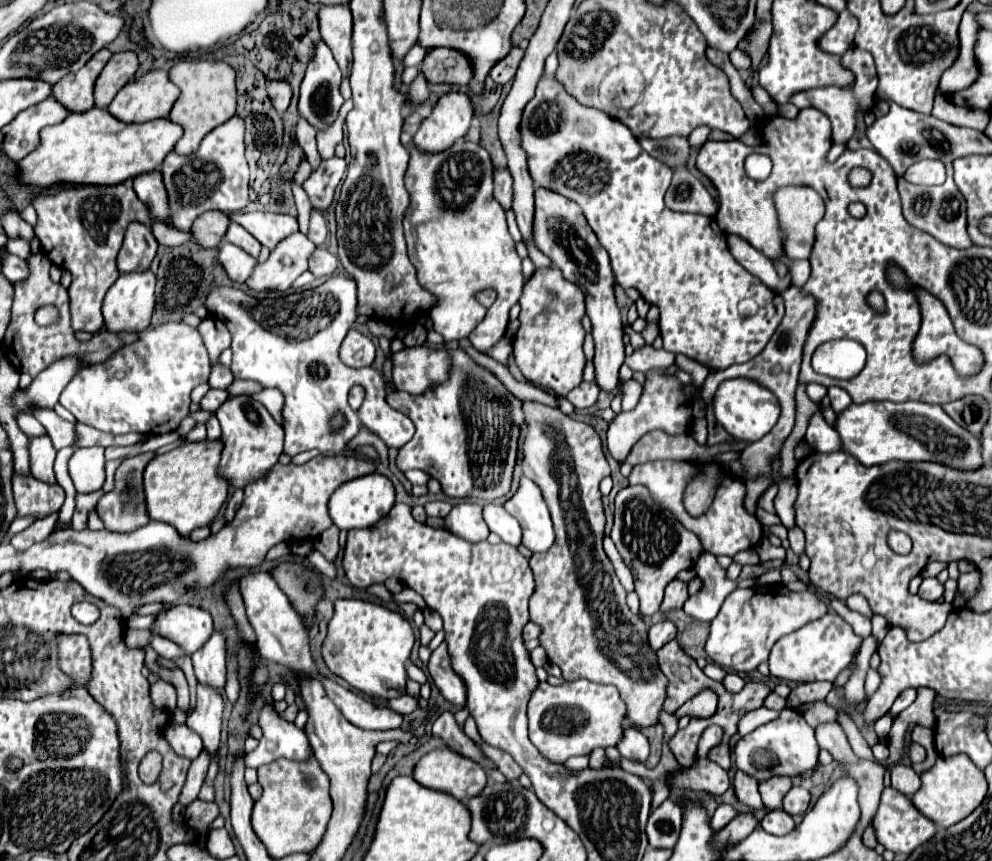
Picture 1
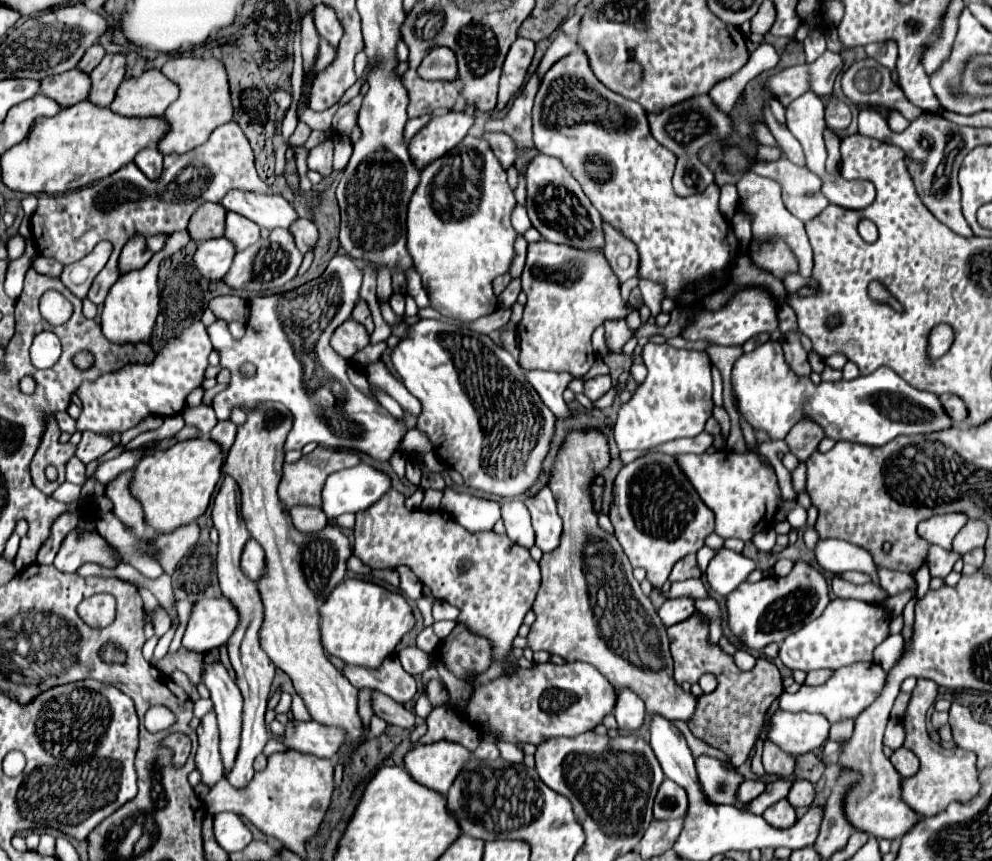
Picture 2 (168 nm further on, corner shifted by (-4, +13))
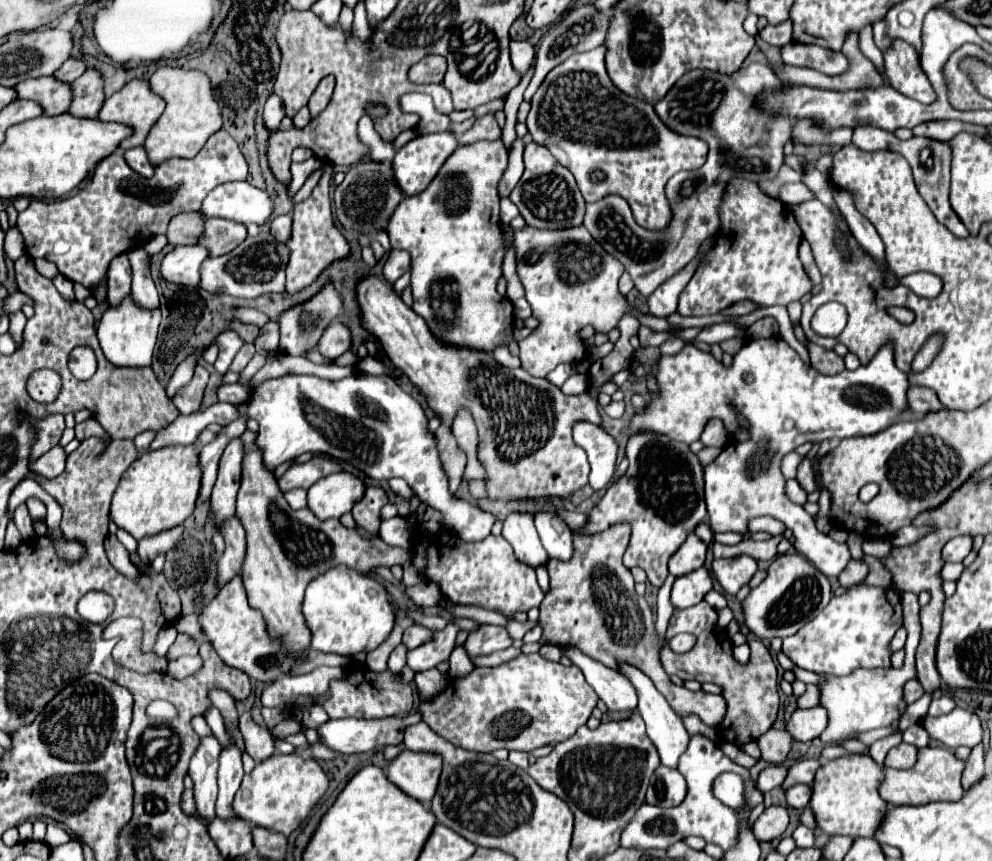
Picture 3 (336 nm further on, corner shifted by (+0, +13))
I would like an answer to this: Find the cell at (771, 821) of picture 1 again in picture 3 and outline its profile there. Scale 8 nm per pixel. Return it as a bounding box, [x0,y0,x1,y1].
[753,805,789,841]

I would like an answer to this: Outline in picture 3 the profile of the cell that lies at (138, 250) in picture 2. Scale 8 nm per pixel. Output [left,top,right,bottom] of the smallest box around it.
[107,255,131,305]

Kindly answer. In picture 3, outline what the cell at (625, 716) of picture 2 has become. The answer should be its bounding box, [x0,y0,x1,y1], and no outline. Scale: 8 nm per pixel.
[563,649,637,713]

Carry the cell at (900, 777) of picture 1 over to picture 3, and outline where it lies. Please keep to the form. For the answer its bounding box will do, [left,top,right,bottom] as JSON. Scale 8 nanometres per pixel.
[883,743,917,769]

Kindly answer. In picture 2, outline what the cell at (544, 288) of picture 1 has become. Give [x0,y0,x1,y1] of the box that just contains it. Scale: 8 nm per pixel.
[519,239,637,377]

